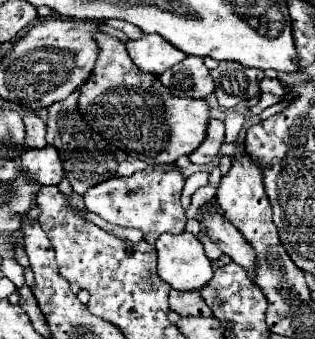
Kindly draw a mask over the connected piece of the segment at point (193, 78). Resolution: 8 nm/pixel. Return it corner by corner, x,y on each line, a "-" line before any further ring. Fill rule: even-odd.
187,57
159,75
161,83
177,97
205,99
215,91
215,83
209,69
203,65
203,57

